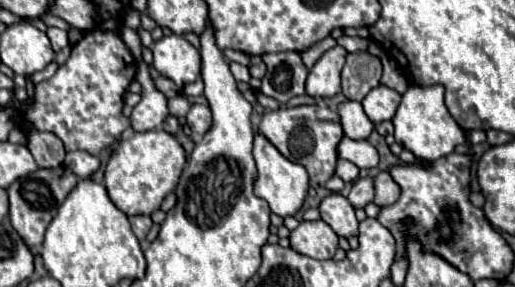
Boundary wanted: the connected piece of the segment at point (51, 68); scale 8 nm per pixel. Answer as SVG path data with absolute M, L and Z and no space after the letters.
M53 61L53 63L49 63L49 65L47 65L43 71L37 71L35 75L29 75L29 81L31 81L33 85L37 85L37 83L45 81L45 79L49 79L49 77L51 77L51 75L57 71L57 67L59 67L59 65Z

